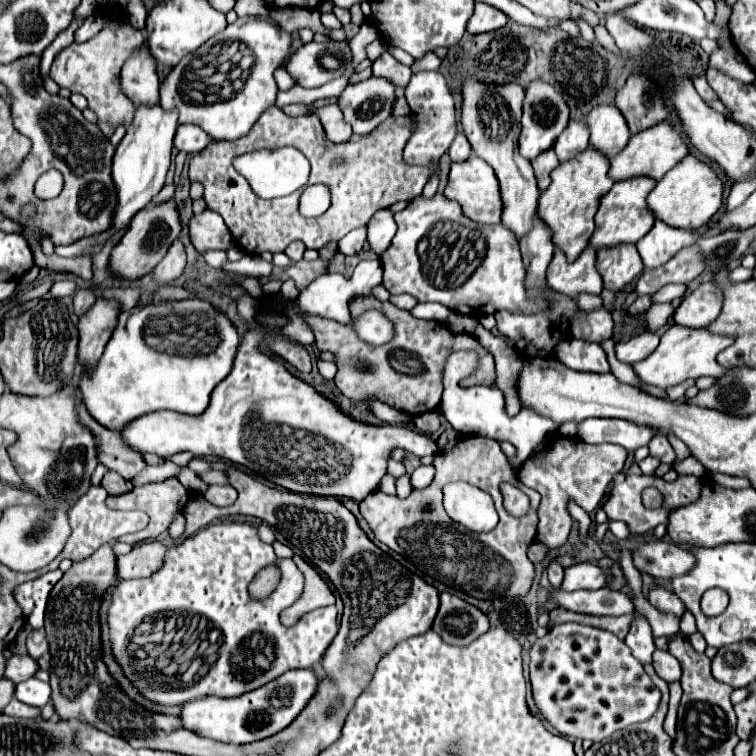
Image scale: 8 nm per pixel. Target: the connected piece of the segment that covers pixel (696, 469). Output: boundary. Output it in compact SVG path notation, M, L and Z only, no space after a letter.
M693 456L675 463L674 469L679 475L694 475L698 478L703 477L707 473L704 466Z

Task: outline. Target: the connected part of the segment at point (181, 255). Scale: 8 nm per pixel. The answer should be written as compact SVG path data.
M176 239L172 243L172 247L168 249L166 257L156 265L156 269L152 271L152 279L158 285L170 285L172 281L176 281L186 267L186 253L184 253L184 245Z

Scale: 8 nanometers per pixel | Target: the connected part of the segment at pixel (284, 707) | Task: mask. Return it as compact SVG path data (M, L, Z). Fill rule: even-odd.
M294 669L270 681L268 685L254 689L252 693L244 693L244 697L234 699L202 697L188 701L182 705L180 721L184 729L194 731L200 737L212 737L214 741L234 745L260 741L286 729L292 723L292 719L296 719L300 711L308 705L308 701L314 697L318 683L320 679L312 669Z

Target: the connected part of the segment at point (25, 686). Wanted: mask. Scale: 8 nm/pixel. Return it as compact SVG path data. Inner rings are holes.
M36 677L32 679L26 679L22 683L16 685L14 689L14 697L26 705L32 705L32 707L44 707L48 701L50 701L50 683L44 683Z

